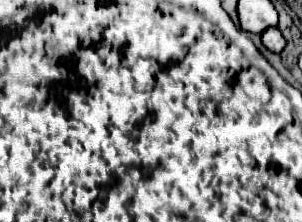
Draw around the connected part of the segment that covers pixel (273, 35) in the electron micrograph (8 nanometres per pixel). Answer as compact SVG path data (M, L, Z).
M271 27L271 29L263 31L261 39L263 39L263 45L273 53L281 53L283 47L285 47L285 39L283 39L283 35L281 35L281 31L277 27Z

